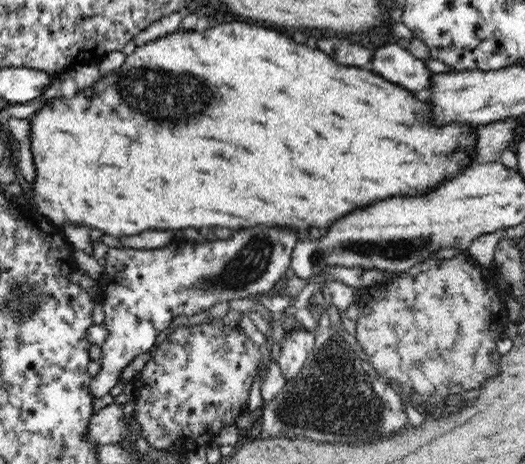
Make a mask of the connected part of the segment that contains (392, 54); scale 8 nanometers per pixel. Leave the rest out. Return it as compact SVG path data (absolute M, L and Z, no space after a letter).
M397 43L379 46L368 64L371 65L371 71L383 79L421 95L427 91L435 74L429 71L425 62Z

